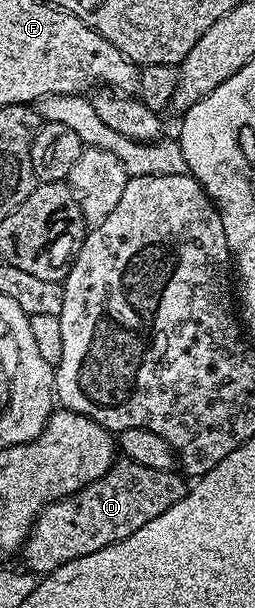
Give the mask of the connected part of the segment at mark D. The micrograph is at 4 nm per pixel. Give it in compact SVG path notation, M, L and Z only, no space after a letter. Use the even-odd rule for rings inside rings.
M129 461L115 462L104 477L84 485L68 497L49 503L30 528L30 535L20 548L20 556L35 576L49 575L61 563L132 537L140 525L152 521L152 517L160 517L164 509L176 505L176 501L186 496L187 490L187 480L177 470L144 469L144 465Z

